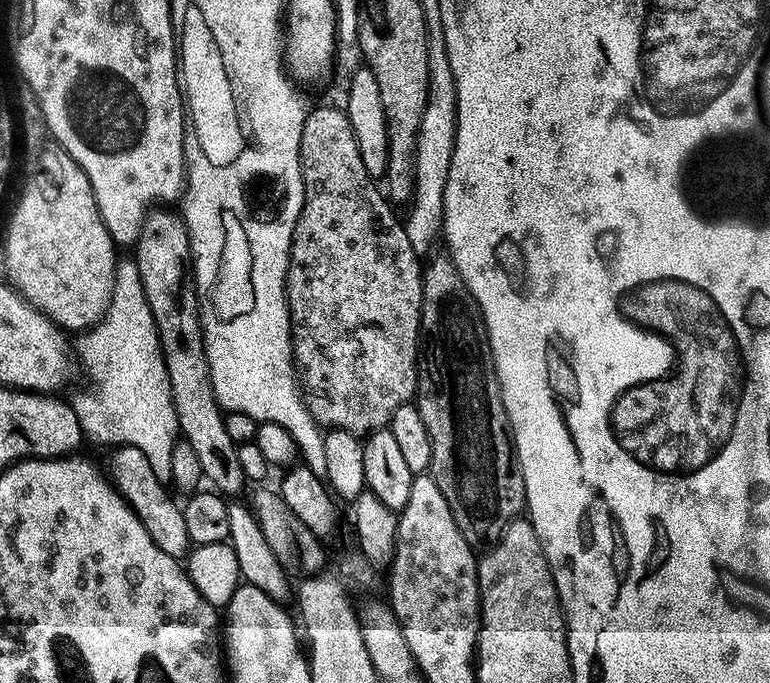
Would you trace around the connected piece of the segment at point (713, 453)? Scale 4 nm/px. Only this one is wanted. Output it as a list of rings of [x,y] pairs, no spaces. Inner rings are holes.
[[[652,276],[652,280],[636,280],[636,284],[620,288],[620,292],[616,292],[616,312],[620,312],[620,320],[632,324],[636,332],[664,340],[664,344],[670,346],[668,356],[672,356],[672,360],[668,360],[664,376],[656,376],[656,380],[648,380],[648,384],[624,388],[624,401],[615,404],[612,416],[608,416],[608,432],[612,432],[616,448],[620,448],[632,464],[640,464],[640,468],[648,468],[648,472],[656,472],[656,476],[688,480],[688,476],[704,472],[708,464],[716,464],[716,460],[728,452],[728,444],[732,444],[732,436],[736,436],[736,428],[740,428],[740,408],[744,408],[744,396],[748,396],[748,384],[752,384],[752,368],[748,368],[748,352],[744,352],[744,344],[740,344],[740,336],[736,336],[736,324],[728,320],[724,308],[716,308],[715,302],[708,299],[708,288],[704,288],[704,284],[692,284],[692,280],[680,280],[680,276]],[[715,320],[716,344],[699,344],[696,340],[707,338],[704,328]]]

